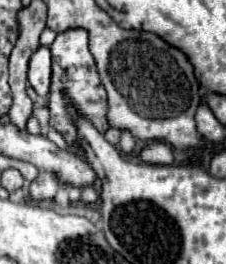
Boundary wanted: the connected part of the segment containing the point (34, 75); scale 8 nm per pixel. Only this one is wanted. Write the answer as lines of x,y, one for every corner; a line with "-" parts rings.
39,46
39,50
29,60
29,82
39,96
49,94
51,86
51,52
47,46

